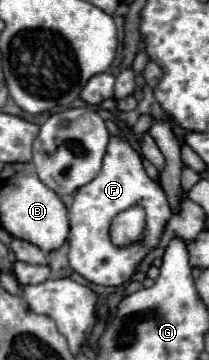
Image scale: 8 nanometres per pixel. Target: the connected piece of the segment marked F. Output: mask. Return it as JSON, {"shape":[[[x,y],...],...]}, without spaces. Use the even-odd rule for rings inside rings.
{"shape":[[[111,137],[107,145],[107,155],[103,159],[101,173],[91,183],[77,189],[73,205],[69,207],[69,223],[71,223],[69,263],[89,283],[119,287],[131,279],[139,263],[145,259],[145,255],[159,245],[159,239],[165,231],[169,217],[171,217],[171,209],[169,209],[167,197],[161,185],[145,173],[139,151],[135,151],[127,139]],[[135,205],[143,207],[147,213],[143,237],[141,241],[129,247],[115,247],[109,235],[111,221],[117,213],[129,207],[135,207]]]}

